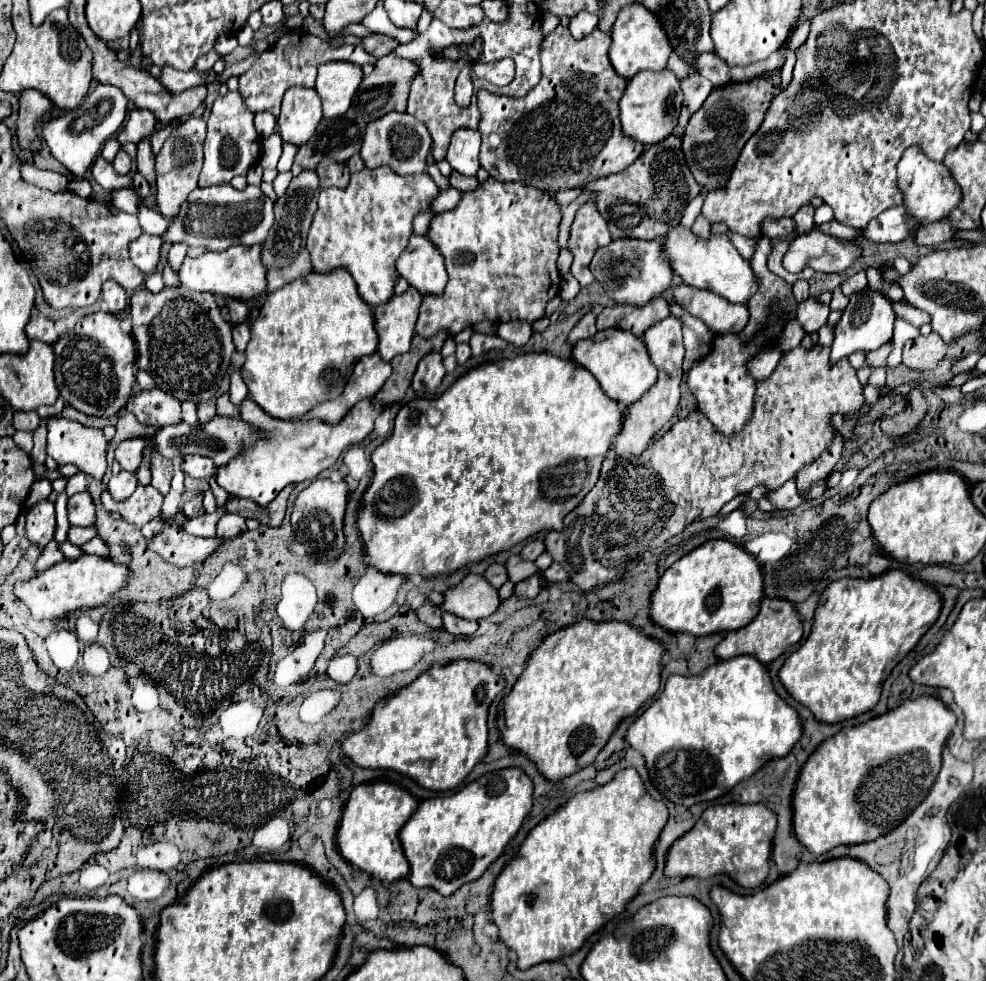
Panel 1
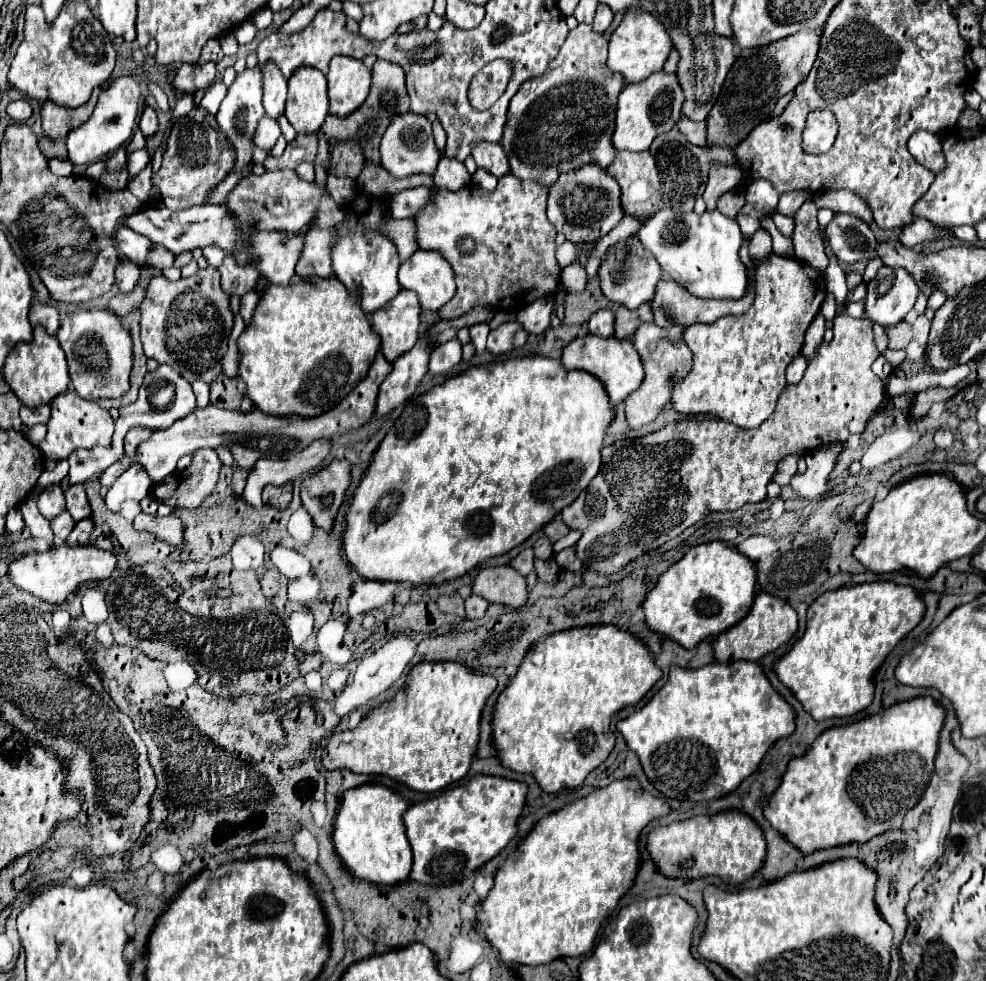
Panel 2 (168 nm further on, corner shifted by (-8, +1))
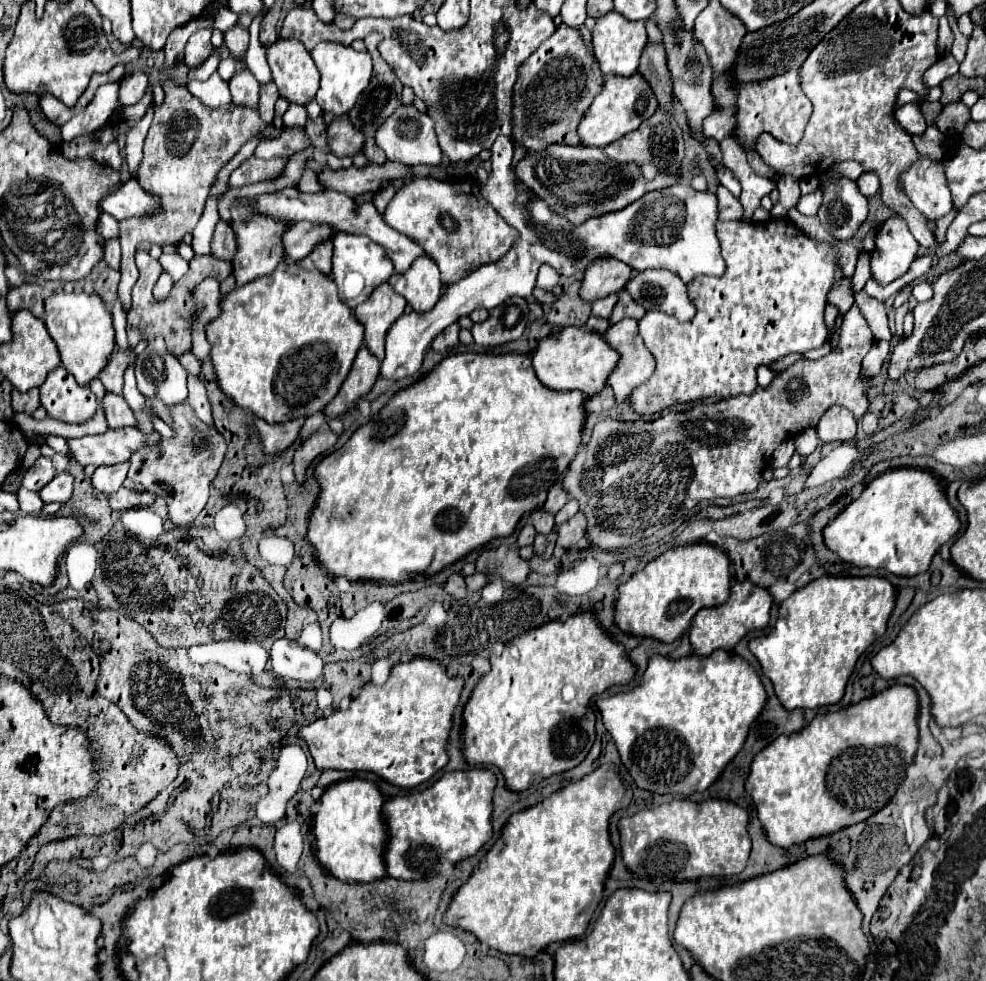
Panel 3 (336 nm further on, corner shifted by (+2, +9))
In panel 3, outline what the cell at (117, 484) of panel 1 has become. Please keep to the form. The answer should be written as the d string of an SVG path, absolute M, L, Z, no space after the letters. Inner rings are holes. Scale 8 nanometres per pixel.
M128 462L114 464L114 466L98 466L96 472L92 474L92 484L96 486L96 490L104 494L112 494L126 480L126 472L128 472Z

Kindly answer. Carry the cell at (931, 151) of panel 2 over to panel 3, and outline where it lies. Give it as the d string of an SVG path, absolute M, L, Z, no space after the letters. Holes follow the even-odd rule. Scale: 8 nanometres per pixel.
M904 104L896 110L896 120L910 132L910 134L922 134L926 130L926 120L920 112L918 104Z

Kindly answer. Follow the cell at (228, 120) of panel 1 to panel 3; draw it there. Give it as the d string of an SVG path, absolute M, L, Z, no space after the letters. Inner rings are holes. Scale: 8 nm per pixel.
M236 22L230 30L224 32L224 42L232 50L232 56L234 58L244 58L246 48L248 48L248 38L250 38L248 28L240 26L240 22Z

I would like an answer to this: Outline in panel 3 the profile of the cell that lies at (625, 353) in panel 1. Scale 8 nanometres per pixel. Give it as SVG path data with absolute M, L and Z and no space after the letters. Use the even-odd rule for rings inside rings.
M562 328L538 342L532 356L532 366L540 382L552 390L578 390L584 396L594 396L604 388L618 358L618 352L610 348L600 334L580 328Z

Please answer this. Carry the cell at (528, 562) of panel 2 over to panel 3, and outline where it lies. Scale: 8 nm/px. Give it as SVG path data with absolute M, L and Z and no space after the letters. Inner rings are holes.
M530 522L524 524L524 528L522 528L520 534L518 534L518 548L520 548L520 546L528 546L528 544L532 544L532 542L534 542L534 536L536 536L534 526L530 526Z

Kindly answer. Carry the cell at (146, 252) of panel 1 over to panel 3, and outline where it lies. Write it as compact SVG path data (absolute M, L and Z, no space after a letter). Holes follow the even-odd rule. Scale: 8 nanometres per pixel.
M100 214L98 216L98 226L96 226L96 230L98 230L98 236L102 238L102 240L108 240L108 238L114 238L114 236L118 236L118 222L110 216L110 214Z

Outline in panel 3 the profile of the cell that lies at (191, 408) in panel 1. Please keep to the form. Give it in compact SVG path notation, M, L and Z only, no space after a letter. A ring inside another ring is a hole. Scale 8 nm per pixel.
M192 352L182 354L180 364L186 368L186 372L188 372L188 374L200 374L200 366L202 366L202 362L200 362Z

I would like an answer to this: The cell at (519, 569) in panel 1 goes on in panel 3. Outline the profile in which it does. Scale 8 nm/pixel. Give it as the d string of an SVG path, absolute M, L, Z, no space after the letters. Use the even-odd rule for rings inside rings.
M542 508L534 510L530 514L530 520L532 520L532 524L534 524L534 528L536 528L538 534L548 534L554 528L554 516L546 514L546 510L542 510Z

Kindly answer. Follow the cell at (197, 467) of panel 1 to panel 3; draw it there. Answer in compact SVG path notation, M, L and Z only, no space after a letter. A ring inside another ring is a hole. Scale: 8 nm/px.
M146 398L146 410L134 414L136 414L136 428L142 430L144 434L156 432L152 416L158 416L176 432L176 436L168 442L162 440L158 448L144 446L142 450L136 450L128 460L130 462L128 478L132 482L140 482L144 490L148 490L150 494L162 496L168 504L170 518L174 524L190 526L208 500L210 482L214 480L226 454L226 440L216 430L216 426L200 422L188 402L182 402L178 406L162 406L158 398Z

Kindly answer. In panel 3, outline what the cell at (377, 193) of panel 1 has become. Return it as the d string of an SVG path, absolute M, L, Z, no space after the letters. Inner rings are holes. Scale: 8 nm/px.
M336 232L336 236L334 236L334 260L332 260L332 264L334 264L334 268L332 268L332 278L334 278L334 282L338 284L340 300L342 300L348 308L356 308L360 302L364 302L366 296L368 296L376 286L388 282L388 278L392 276L392 270L394 270L390 258L386 258L386 250L382 250L382 246L378 246L376 242L372 242L372 240L366 238L366 236L352 236L352 234L344 234L344 232ZM348 272L360 272L360 274L364 276L364 280L366 280L362 294L360 294L358 298L352 298L352 300L344 298L344 294L342 294L342 282L344 282L344 278L346 278Z

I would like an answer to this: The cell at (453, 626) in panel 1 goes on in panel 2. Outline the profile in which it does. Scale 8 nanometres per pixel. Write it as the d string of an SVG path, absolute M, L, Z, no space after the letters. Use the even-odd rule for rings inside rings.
M472 594L470 598L466 598L466 618L468 620L480 620L484 616L486 608L488 608L488 602L482 600L480 596Z

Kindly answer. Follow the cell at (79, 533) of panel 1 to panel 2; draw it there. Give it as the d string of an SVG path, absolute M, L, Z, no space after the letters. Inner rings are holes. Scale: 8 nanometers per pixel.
M64 512L64 514L60 514L56 520L52 520L52 524L50 524L50 528L52 528L52 532L54 532L54 536L56 536L56 542L64 542L66 538L68 538L68 534L74 530L74 520L72 520L72 516L68 514L68 512Z

